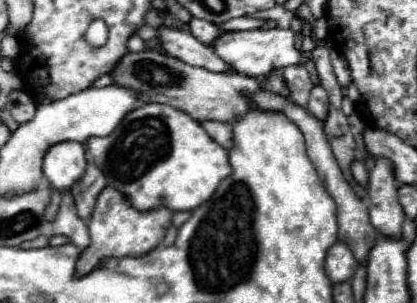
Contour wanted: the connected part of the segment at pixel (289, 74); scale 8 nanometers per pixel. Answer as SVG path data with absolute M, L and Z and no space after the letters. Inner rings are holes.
M303 64L287 66L287 68L283 68L283 76L291 90L291 100L299 106L305 106L309 100L309 74L307 74L305 66Z

